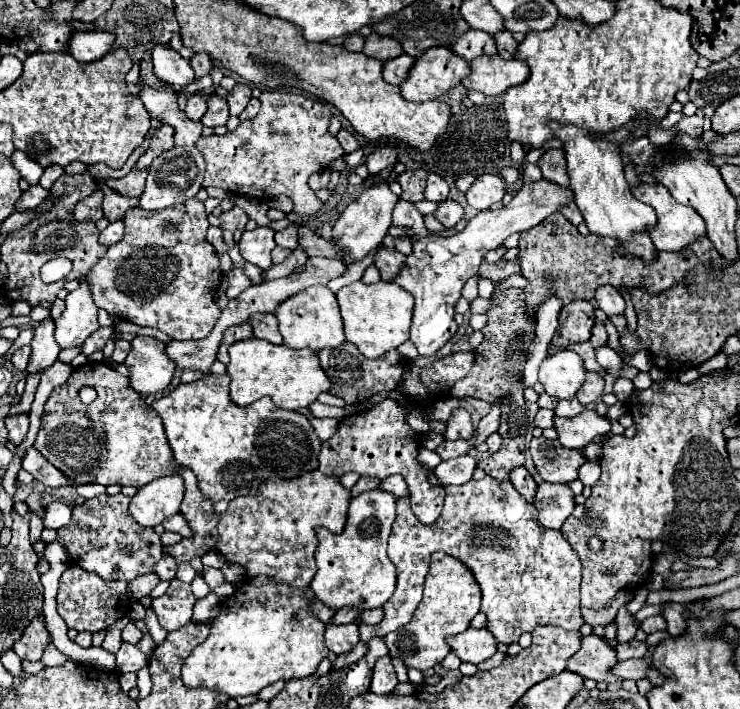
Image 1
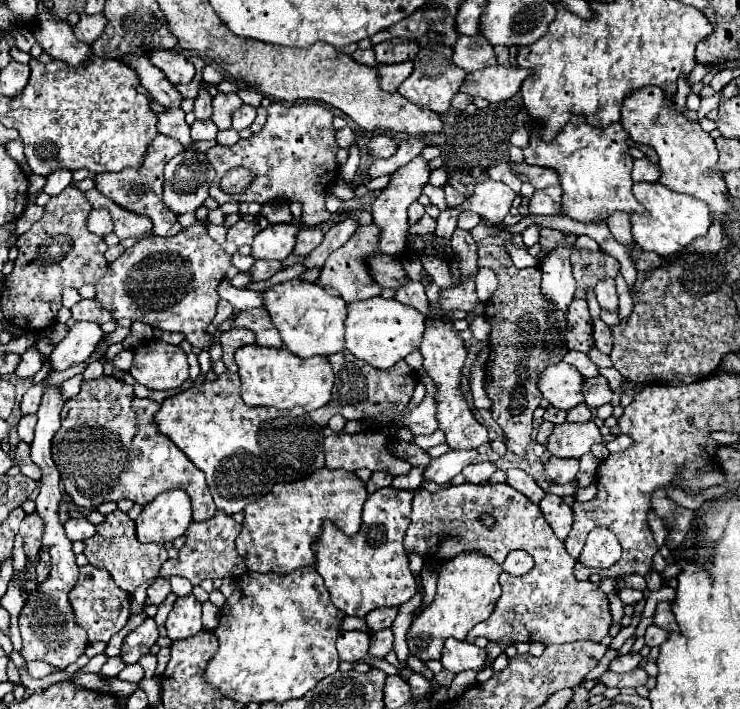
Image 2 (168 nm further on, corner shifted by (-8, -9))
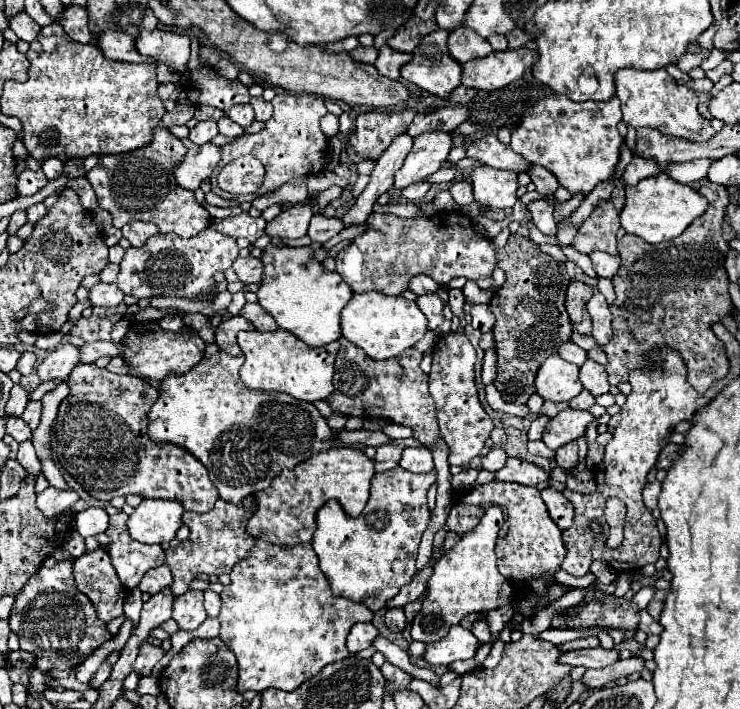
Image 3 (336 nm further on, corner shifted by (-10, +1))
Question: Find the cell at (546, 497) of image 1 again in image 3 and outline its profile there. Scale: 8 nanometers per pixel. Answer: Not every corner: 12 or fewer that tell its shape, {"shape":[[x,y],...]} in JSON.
{"shape":[[552,487],[542,491],[552,521],[562,531],[572,525],[570,501]]}

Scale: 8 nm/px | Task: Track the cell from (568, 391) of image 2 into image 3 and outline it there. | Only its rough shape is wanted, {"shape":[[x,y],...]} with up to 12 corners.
{"shape":[[550,355],[538,369],[536,393],[570,401],[582,391],[578,367]]}

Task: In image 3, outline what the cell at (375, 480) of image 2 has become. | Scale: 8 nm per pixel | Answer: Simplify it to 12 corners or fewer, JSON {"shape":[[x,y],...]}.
{"shape":[[415,438],[378,447],[374,469],[384,473],[398,467],[406,447],[421,447]]}

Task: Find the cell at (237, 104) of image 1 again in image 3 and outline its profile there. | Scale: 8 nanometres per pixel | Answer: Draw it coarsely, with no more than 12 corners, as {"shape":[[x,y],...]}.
{"shape":[[250,103],[234,105],[226,115],[242,127],[254,121]]}

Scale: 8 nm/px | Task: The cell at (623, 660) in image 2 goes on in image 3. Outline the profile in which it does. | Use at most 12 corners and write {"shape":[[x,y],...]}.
{"shape":[[576,649],[562,657],[572,667],[608,667],[616,649]]}

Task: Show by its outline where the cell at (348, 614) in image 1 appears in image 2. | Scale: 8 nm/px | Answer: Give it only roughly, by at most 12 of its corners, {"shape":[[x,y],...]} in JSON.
{"shape":[[382,607],[366,615],[366,623],[376,633],[390,627],[398,607]]}

